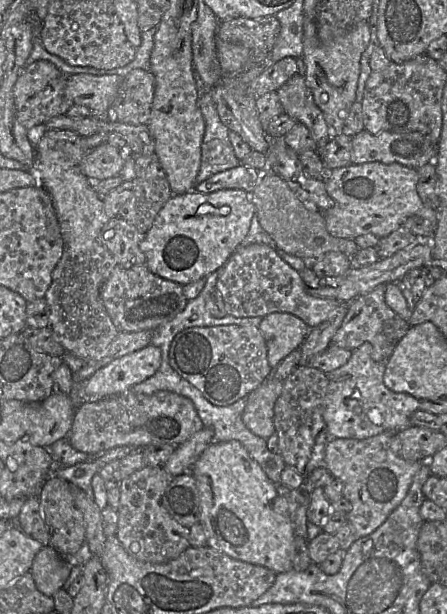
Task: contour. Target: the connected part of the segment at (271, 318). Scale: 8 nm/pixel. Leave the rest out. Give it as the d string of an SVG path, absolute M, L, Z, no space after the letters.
M273 312L262 317L258 328L265 338L272 368L298 349L311 329L303 320L287 312Z

